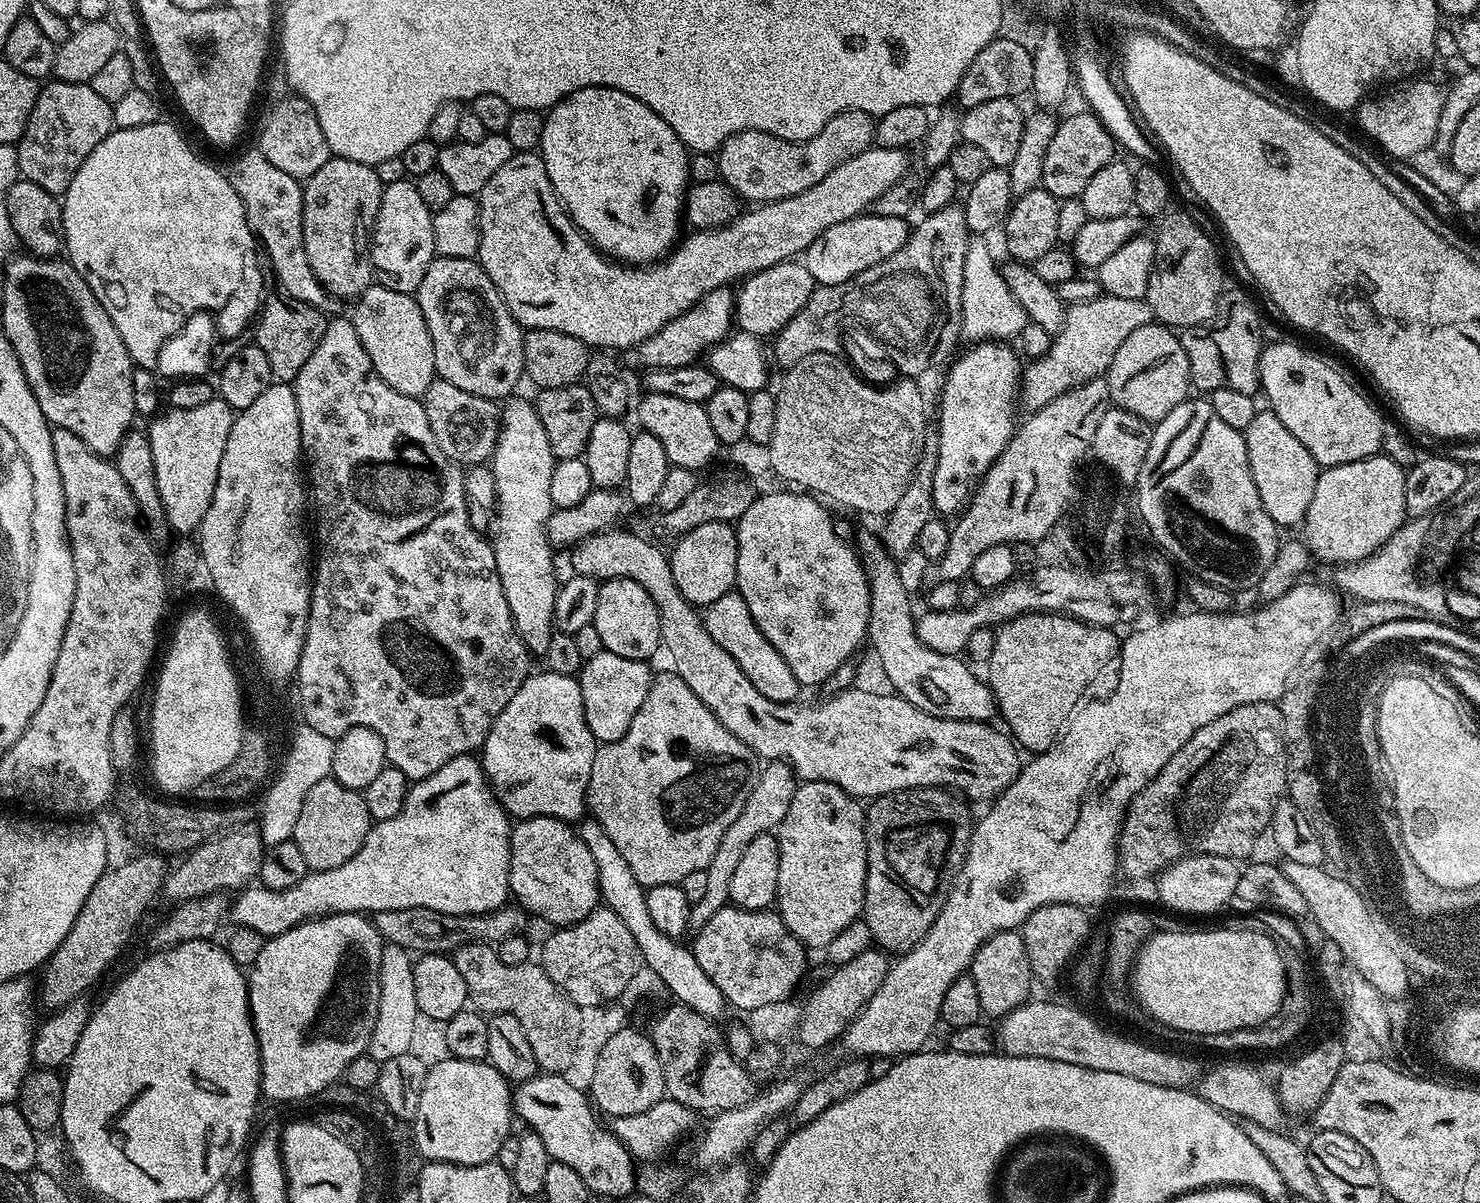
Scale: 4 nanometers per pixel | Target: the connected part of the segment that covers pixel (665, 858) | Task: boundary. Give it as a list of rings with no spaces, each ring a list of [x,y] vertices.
[[[667,671],[661,676],[659,673],[653,679],[650,690],[646,694],[646,702],[642,702],[642,706],[638,706],[638,714],[634,714],[634,722],[630,722],[630,730],[626,730],[626,734],[622,734],[622,738],[609,744],[600,744],[597,747],[594,754],[594,766],[590,766],[590,782],[586,801],[591,819],[596,820],[602,826],[602,830],[606,830],[606,834],[610,834],[610,842],[614,842],[618,854],[622,854],[622,858],[626,858],[626,863],[634,873],[634,878],[638,878],[638,882],[645,890],[667,884],[679,886],[682,878],[686,878],[686,874],[703,872],[710,866],[710,858],[714,858],[714,850],[718,850],[718,842],[722,842],[722,834],[726,834],[730,822],[734,822],[734,818],[738,818],[738,814],[742,814],[742,806],[746,806],[746,798],[750,798],[758,775],[758,757],[750,750],[750,746],[746,746],[746,742],[742,742],[734,734],[730,734],[730,730],[726,730],[726,726],[722,726],[722,722],[718,722],[718,718],[714,718],[714,714],[698,698],[698,694],[694,694],[694,690],[690,690],[690,686],[686,686],[686,682],[682,682],[682,678],[676,675],[675,671]]]

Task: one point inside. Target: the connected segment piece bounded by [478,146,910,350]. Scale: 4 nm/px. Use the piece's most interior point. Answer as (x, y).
(551, 277)

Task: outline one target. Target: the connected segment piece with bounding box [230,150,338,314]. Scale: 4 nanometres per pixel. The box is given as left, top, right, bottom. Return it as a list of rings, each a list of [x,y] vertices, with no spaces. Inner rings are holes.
[[[259,150],[244,152],[232,164],[230,182],[238,194],[244,207],[253,233],[268,251],[268,260],[276,271],[276,280],[281,284],[283,295],[306,302],[320,309],[325,314],[332,314],[338,305],[337,297],[326,291],[314,278],[314,270],[310,270],[310,262],[306,262],[306,246],[302,238],[302,206],[304,205],[304,189],[301,181],[290,174],[278,170]]]

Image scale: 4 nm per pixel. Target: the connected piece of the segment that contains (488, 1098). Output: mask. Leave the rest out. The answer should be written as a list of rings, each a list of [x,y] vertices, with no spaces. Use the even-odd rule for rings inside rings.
[[[482,1060],[440,1061],[429,1067],[414,1121],[416,1151],[425,1161],[487,1164],[495,1161],[514,1121],[514,1092],[510,1081]]]

